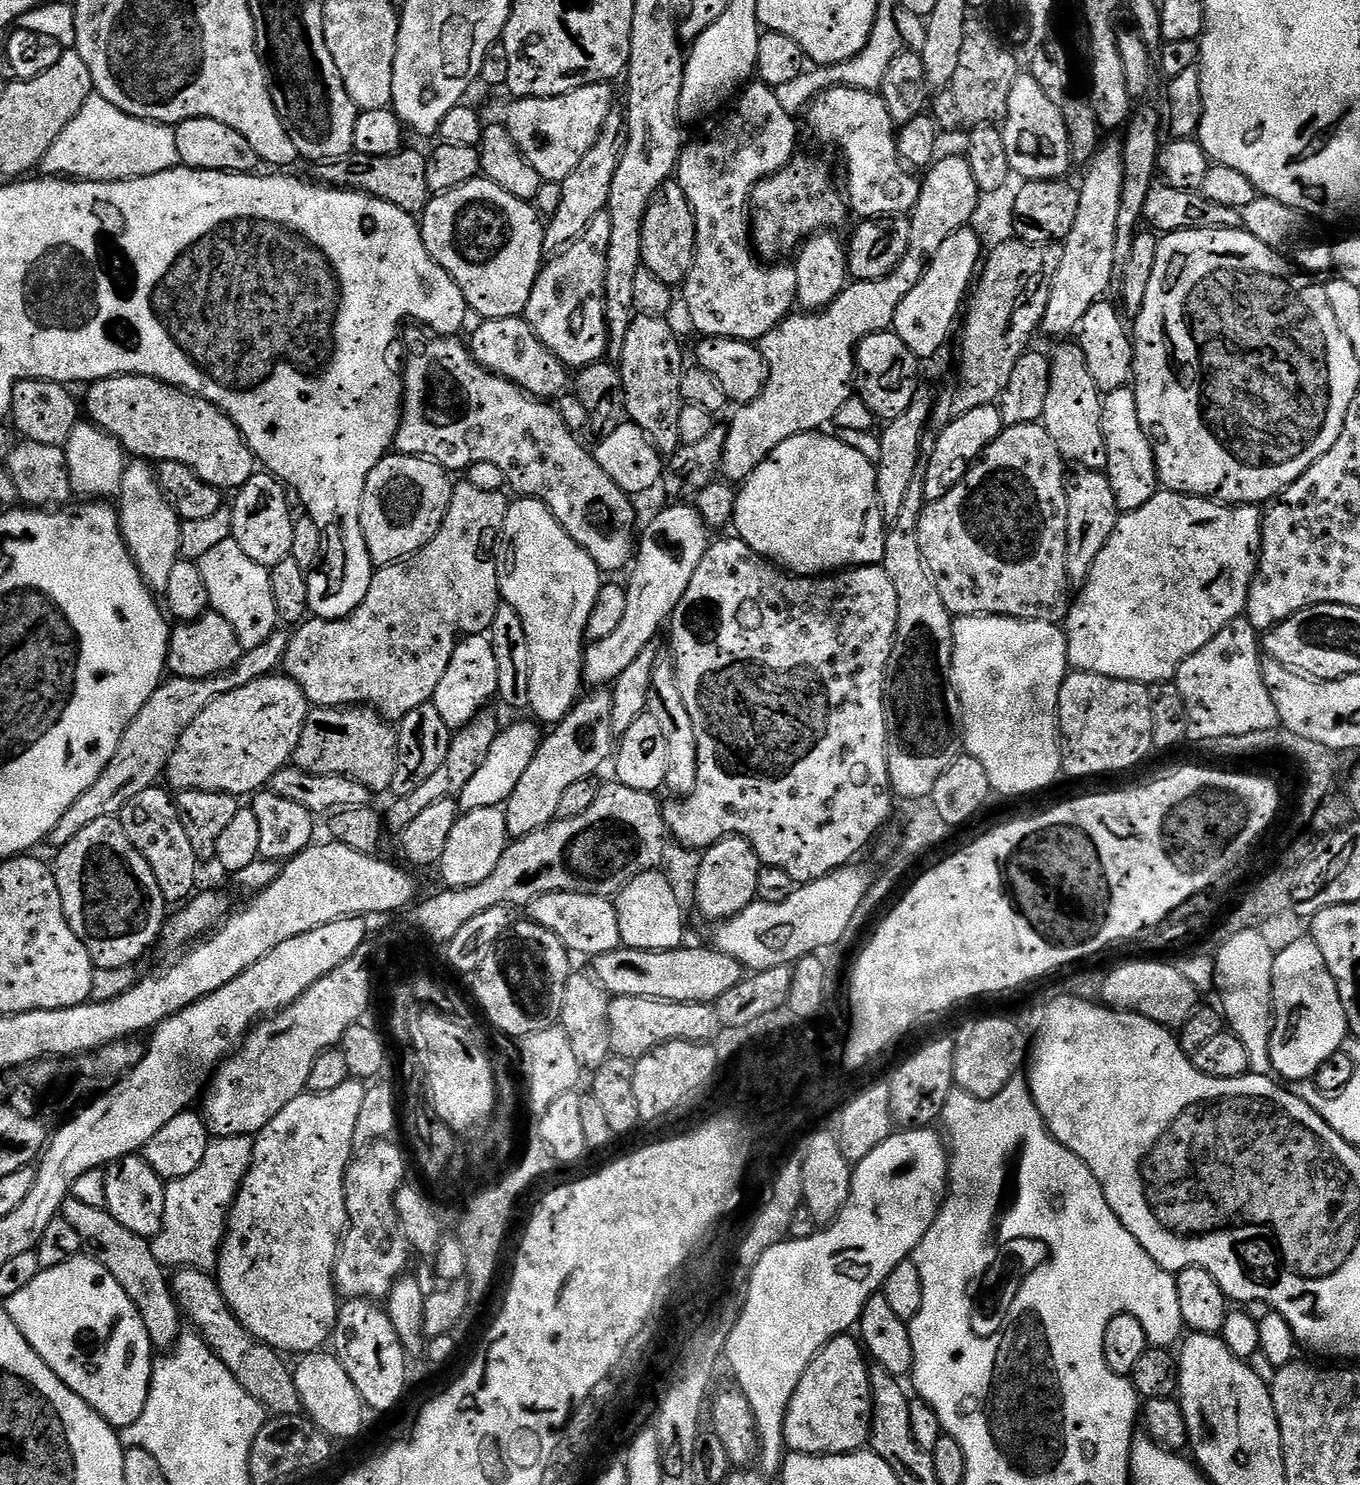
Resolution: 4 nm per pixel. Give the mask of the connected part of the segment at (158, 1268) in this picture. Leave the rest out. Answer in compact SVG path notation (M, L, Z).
M75 1198L64 1201L62 1214L66 1222L70 1222L74 1230L78 1230L84 1248L90 1253L92 1259L97 1260L106 1270L110 1270L118 1286L126 1290L130 1302L134 1302L146 1326L146 1334L150 1338L153 1349L171 1348L182 1331L182 1325L180 1325L182 1313L176 1297L172 1294L169 1273L164 1273L167 1272L165 1265L160 1264L158 1258L154 1258L151 1243L145 1237L126 1230L126 1226L122 1226L122 1222L114 1219L104 1208L86 1206L86 1202Z

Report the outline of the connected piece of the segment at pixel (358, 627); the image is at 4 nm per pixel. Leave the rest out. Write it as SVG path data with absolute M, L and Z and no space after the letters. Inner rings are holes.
M467 482L457 483L452 489L452 497L450 498L450 506L446 510L446 518L442 522L438 534L434 534L434 538L426 547L418 549L414 555L409 556L406 560L377 567L372 573L370 590L366 594L366 598L362 598L360 605L349 616L343 616L341 620L308 618L289 635L282 672L283 675L287 676L289 680L293 680L300 687L302 694L308 699L309 705L317 708L367 706L376 709L385 720L398 722L406 714L410 714L410 710L418 710L418 706L431 701L434 690L438 690L438 682L442 682L442 674L446 674L446 666L450 666L450 658L456 649L458 637L461 634L487 633L494 622L494 610L498 610L498 606L502 603L496 561L498 559L500 532L504 529L510 503L509 497L506 498L504 495L503 491L478 490L478 486L470 486Z

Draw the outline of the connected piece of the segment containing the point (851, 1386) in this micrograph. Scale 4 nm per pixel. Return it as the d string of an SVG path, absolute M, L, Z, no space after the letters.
M835 1336L817 1352L802 1374L784 1415L784 1443L788 1452L844 1456L847 1452L861 1451L869 1443L872 1435L870 1364L861 1341L850 1337Z

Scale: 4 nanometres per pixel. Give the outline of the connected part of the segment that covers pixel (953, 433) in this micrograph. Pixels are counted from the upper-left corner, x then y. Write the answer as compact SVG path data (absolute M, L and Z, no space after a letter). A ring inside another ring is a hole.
M996 404L978 406L974 410L966 410L953 415L953 417L953 420L937 434L936 445L933 446L932 453L929 456L927 453L926 456L926 467L923 469L922 479L924 482L924 498L928 502L946 498L950 489L976 463L976 459L984 452L985 446L994 442L994 438L998 438L998 434L1003 432L1006 427Z

